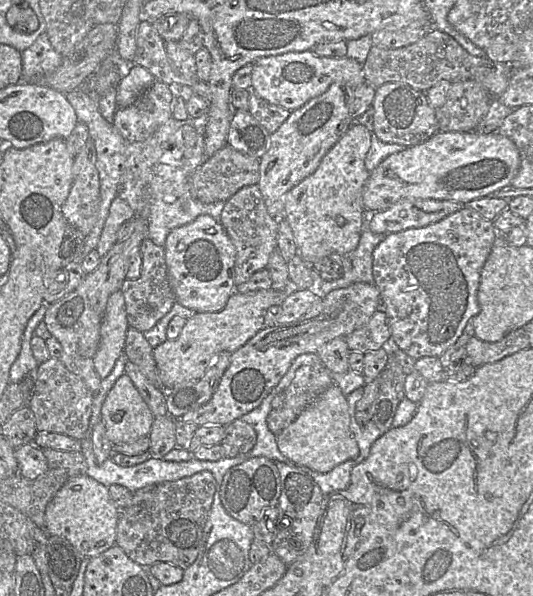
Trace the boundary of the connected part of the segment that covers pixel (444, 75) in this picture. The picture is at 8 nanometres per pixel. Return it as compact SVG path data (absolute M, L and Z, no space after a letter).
M432 27L420 40L408 46L388 49L373 44L363 64L363 73L365 81L374 88L388 82L404 82L423 92L442 80L451 83L473 80L498 98L509 86L513 67L510 64L492 61L486 56L473 56L450 35Z

